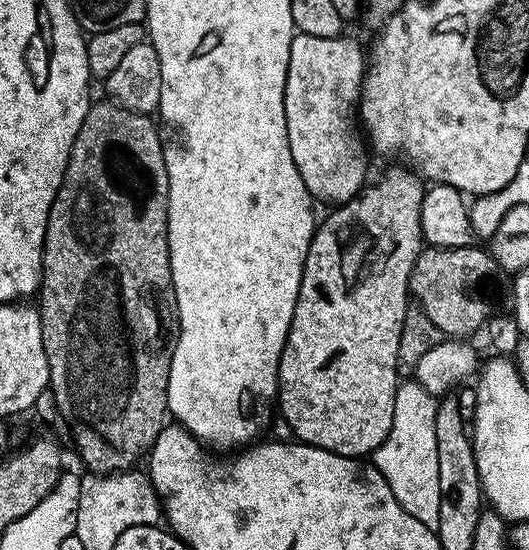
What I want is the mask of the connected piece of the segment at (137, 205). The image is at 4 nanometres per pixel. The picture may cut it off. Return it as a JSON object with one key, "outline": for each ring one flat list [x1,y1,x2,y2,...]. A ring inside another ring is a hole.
{"outline":[[104,100,98,105,97,102,90,104,83,119,83,127,79,127,79,135,75,135,63,183,55,195,55,203,51,203,45,232,39,290,43,351,47,351,49,368,48,389,54,392,55,403,58,404,63,419,69,425,71,441,77,444,77,453,81,456,82,463,86,465,84,468,90,473,102,475,112,474,114,471,132,470,138,464,136,461,140,457,142,460,152,449,155,439,165,428,169,413,167,383,171,371,171,359,177,346,177,332,181,330,181,324,177,321,177,300,169,262,169,176,167,163,163,159,161,134,152,116,129,111,112,100]]}

